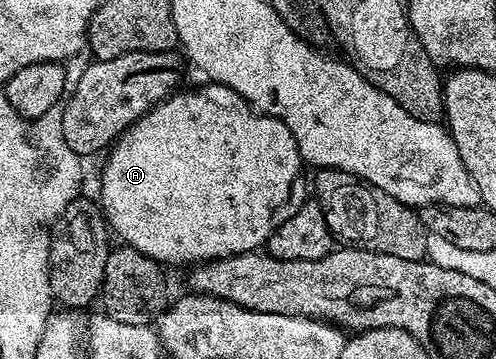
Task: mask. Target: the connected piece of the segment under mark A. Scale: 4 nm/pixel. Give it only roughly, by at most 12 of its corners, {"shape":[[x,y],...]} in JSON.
{"shape":[[174,92],[108,150],[108,228],[162,266],[260,250],[307,199],[285,122]]}

